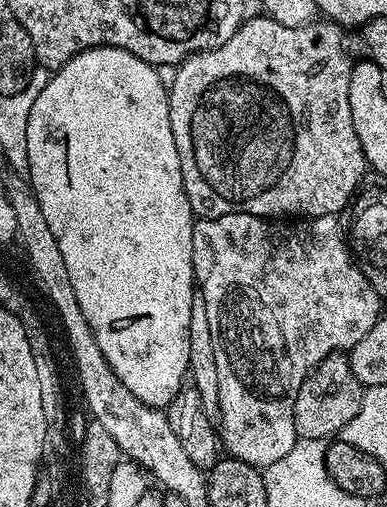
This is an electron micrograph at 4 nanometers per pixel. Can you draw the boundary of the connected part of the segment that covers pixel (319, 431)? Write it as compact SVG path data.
M332 353L329 357L325 357L316 366L314 371L307 376L307 380L301 385L301 389L295 392L295 404L293 405L293 425L295 426L295 434L300 439L322 439L330 440L332 437L338 436L341 429L345 429L345 425L349 425L349 421L353 421L353 417L357 417L357 413L363 404L363 384L359 383L357 377L351 368L350 358L343 353Z

